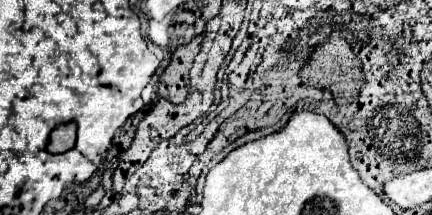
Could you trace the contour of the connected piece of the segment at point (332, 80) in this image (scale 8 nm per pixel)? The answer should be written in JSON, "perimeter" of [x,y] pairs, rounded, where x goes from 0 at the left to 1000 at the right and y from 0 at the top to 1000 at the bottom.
{"perimeter":[[[773,163],[773,181],[755,181],[745,209],[736,209],[722,247],[722,265],[708,284],[708,302],[694,330],[694,367],[704,395],[722,395],[736,414],[764,414],[773,442],[773,470],[782,488],[815,479],[829,460],[833,405],[843,395],[843,340],[838,340],[838,293],[806,209],[801,181],[787,181]]]}

